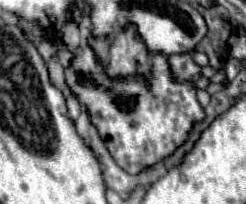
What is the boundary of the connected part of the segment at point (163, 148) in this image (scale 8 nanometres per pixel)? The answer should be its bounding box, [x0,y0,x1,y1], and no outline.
[65,47,205,175]

